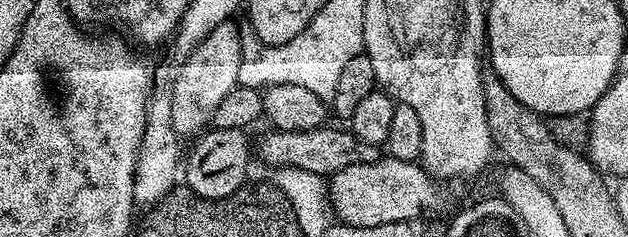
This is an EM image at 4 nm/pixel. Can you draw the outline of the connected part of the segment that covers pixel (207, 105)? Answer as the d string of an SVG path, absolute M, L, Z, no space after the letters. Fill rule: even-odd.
M232 22L214 26L210 34L183 61L176 85L171 85L172 129L177 137L199 137L212 124L214 110L222 98L233 92L240 83L240 33Z

